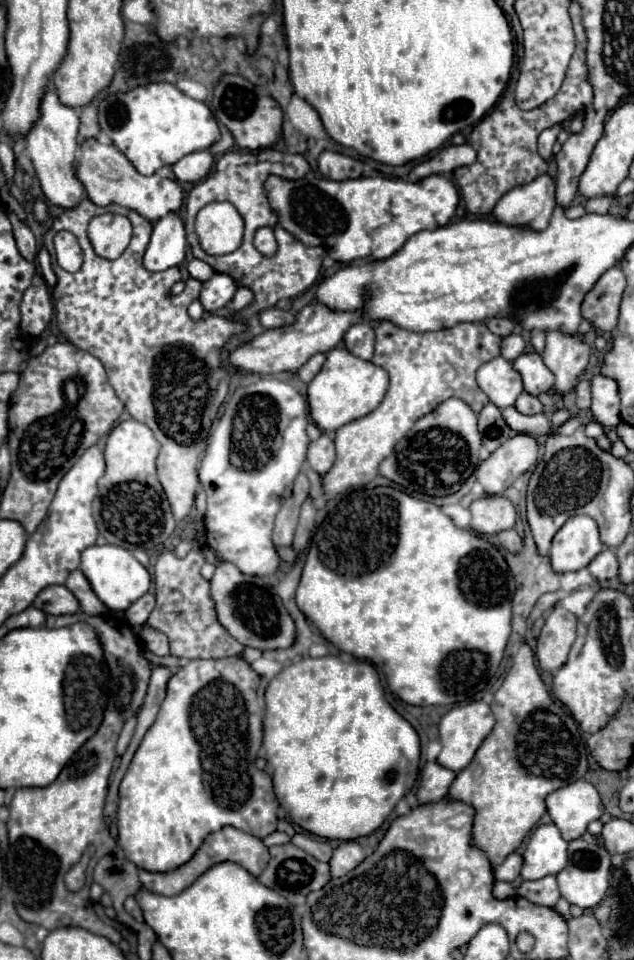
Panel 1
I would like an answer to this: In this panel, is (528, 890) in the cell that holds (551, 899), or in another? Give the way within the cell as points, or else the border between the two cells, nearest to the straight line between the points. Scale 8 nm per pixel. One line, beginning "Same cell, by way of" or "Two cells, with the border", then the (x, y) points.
Same cell, by way of (542, 899)

